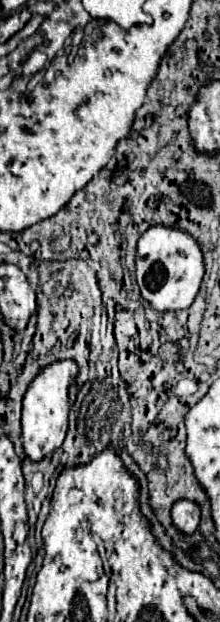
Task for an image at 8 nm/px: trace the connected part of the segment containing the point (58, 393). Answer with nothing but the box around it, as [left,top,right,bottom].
[22,361,76,461]

